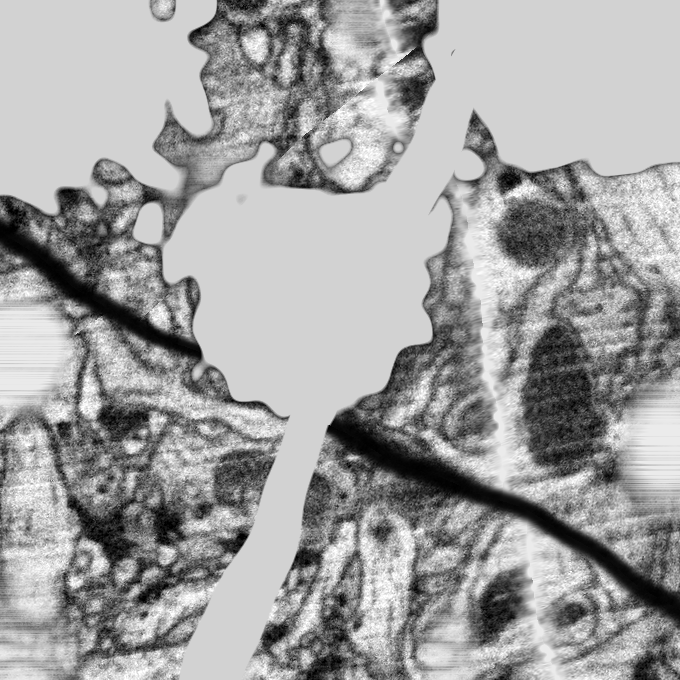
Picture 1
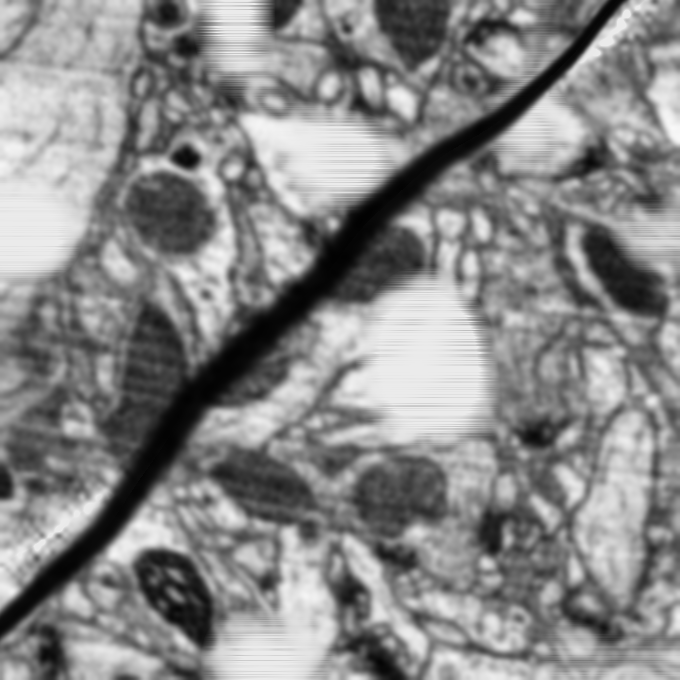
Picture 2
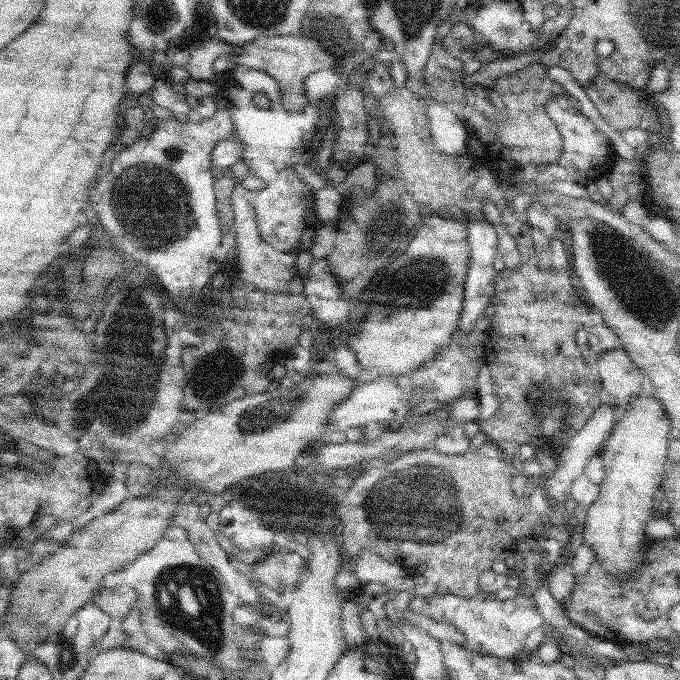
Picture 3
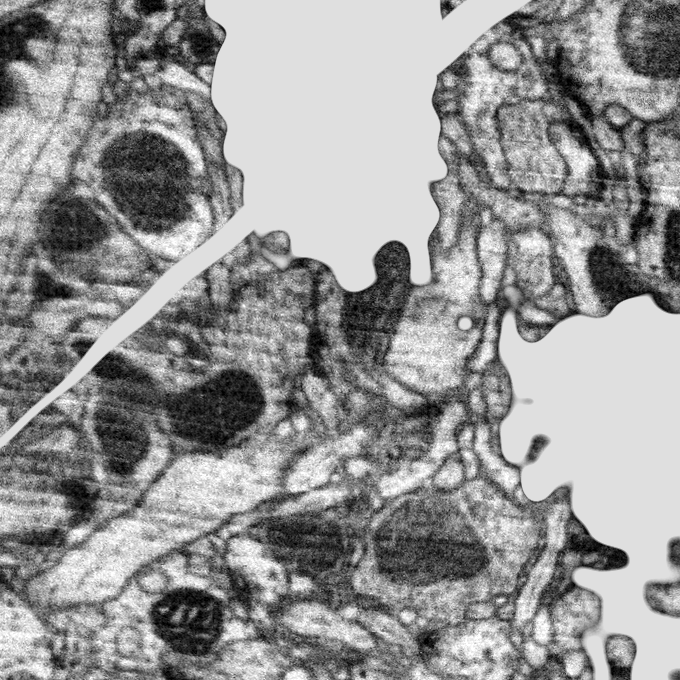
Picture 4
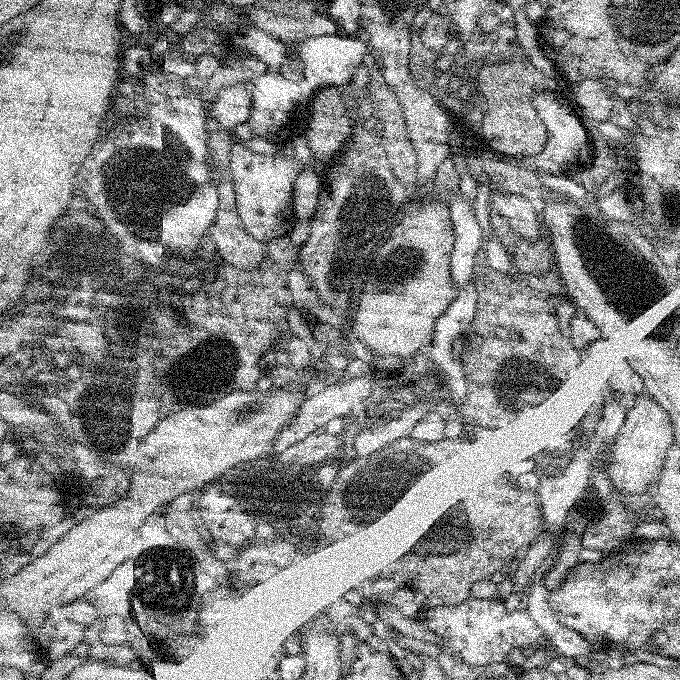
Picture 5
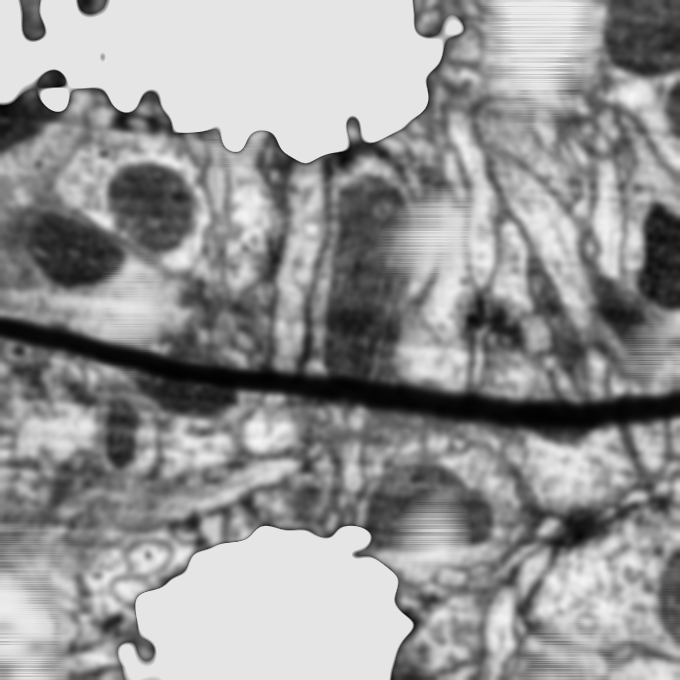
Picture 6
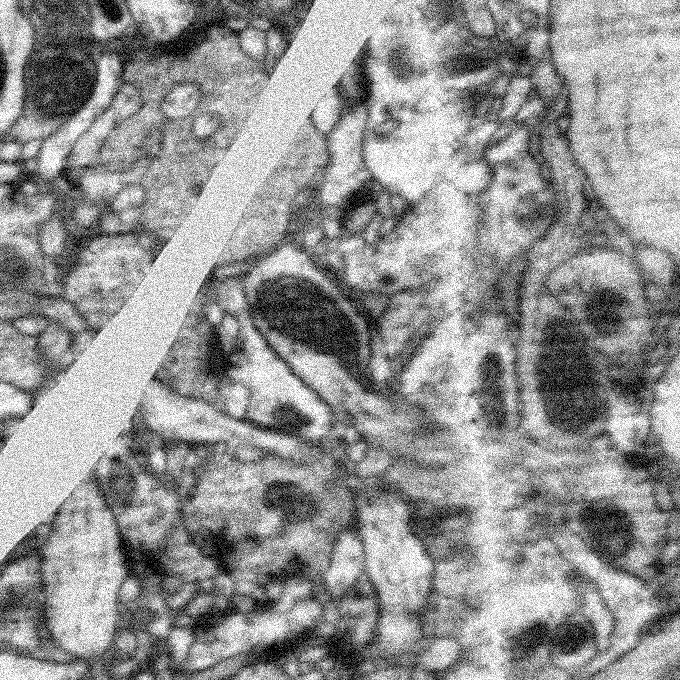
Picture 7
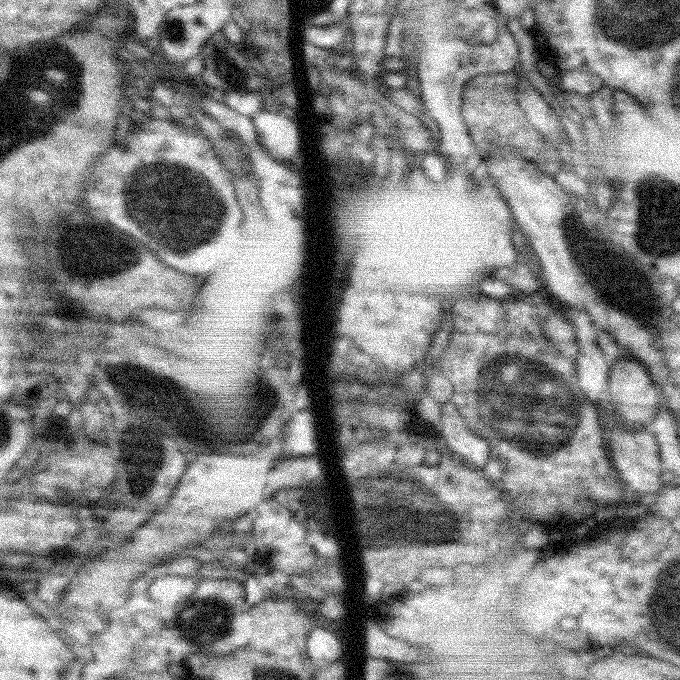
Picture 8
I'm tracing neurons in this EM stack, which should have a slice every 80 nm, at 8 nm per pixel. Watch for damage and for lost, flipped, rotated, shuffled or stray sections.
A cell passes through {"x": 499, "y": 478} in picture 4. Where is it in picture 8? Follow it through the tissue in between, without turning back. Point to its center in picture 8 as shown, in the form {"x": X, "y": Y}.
{"x": 464, "y": 442}

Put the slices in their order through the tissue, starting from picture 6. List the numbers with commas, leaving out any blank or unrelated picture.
6, 8, 4, 5, 3, 2, 1, 7

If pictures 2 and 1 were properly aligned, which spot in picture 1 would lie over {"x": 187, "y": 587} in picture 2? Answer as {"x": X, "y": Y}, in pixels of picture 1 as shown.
{"x": 497, "y": 595}

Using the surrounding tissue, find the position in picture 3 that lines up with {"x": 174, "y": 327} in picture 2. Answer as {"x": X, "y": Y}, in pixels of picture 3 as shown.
{"x": 147, "y": 308}

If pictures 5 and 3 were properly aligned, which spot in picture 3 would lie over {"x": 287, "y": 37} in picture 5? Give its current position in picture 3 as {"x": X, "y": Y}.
{"x": 288, "y": 74}

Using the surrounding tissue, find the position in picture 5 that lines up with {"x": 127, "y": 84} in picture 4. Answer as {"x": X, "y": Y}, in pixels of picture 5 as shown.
{"x": 126, "y": 96}

